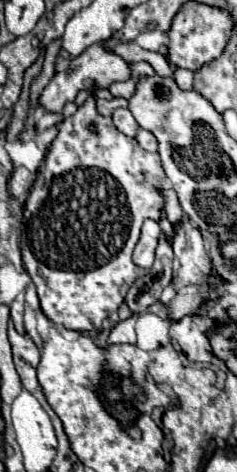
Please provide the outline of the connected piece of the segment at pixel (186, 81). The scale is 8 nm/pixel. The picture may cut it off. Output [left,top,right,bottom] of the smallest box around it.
[174,69,194,89]

